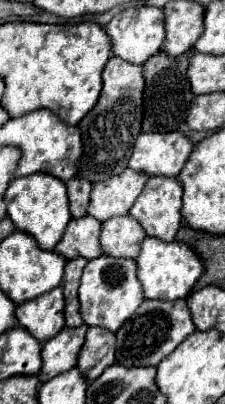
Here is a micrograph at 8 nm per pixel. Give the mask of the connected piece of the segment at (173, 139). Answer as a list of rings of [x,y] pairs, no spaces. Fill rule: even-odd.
[[[180,132],[140,134],[128,166],[146,176],[178,176],[194,144]]]

